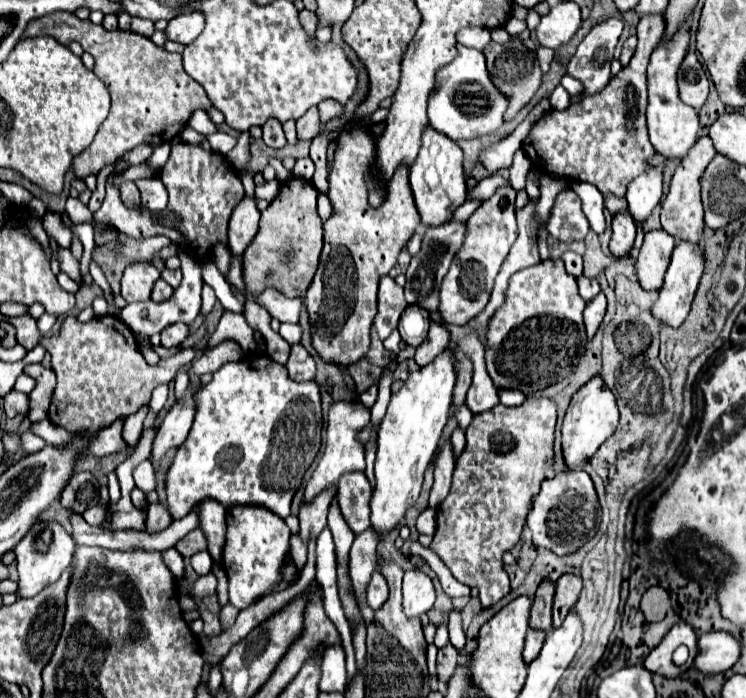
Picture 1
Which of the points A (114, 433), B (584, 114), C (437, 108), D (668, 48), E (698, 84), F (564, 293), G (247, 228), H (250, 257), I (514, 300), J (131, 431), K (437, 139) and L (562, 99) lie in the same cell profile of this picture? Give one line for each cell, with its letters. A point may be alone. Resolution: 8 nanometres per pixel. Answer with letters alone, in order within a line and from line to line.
A
B
C
D
E
F I
G
H
J
K
L

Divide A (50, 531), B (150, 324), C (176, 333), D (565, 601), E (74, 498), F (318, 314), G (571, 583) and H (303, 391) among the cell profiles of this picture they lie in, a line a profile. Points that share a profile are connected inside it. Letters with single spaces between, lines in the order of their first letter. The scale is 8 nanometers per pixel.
A
B
C
D G
E
F
H

